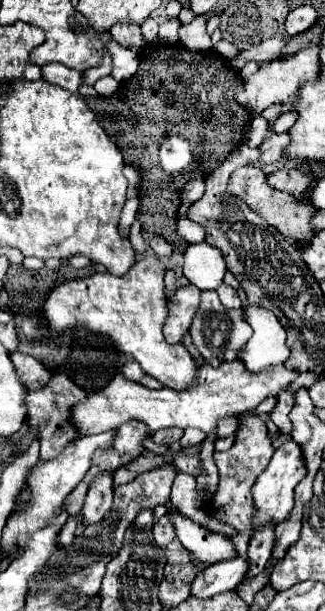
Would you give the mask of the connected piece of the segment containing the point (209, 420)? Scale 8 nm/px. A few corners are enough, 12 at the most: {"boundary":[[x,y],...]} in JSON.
{"boundary":[[203,363],[191,389],[121,373],[71,409],[77,437],[127,421],[217,431],[297,377],[285,365]]}

